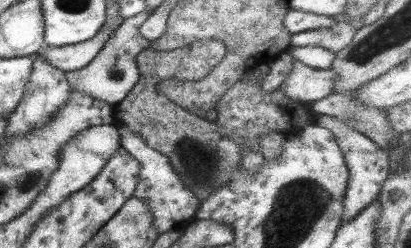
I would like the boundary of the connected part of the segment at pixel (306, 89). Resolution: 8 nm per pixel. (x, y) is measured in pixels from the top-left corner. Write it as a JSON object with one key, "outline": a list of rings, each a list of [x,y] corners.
{"outline":[[[293,59],[293,66],[286,76],[286,80],[278,86],[286,97],[301,103],[316,102],[327,97],[336,84],[336,72],[325,70],[313,70]]]}

